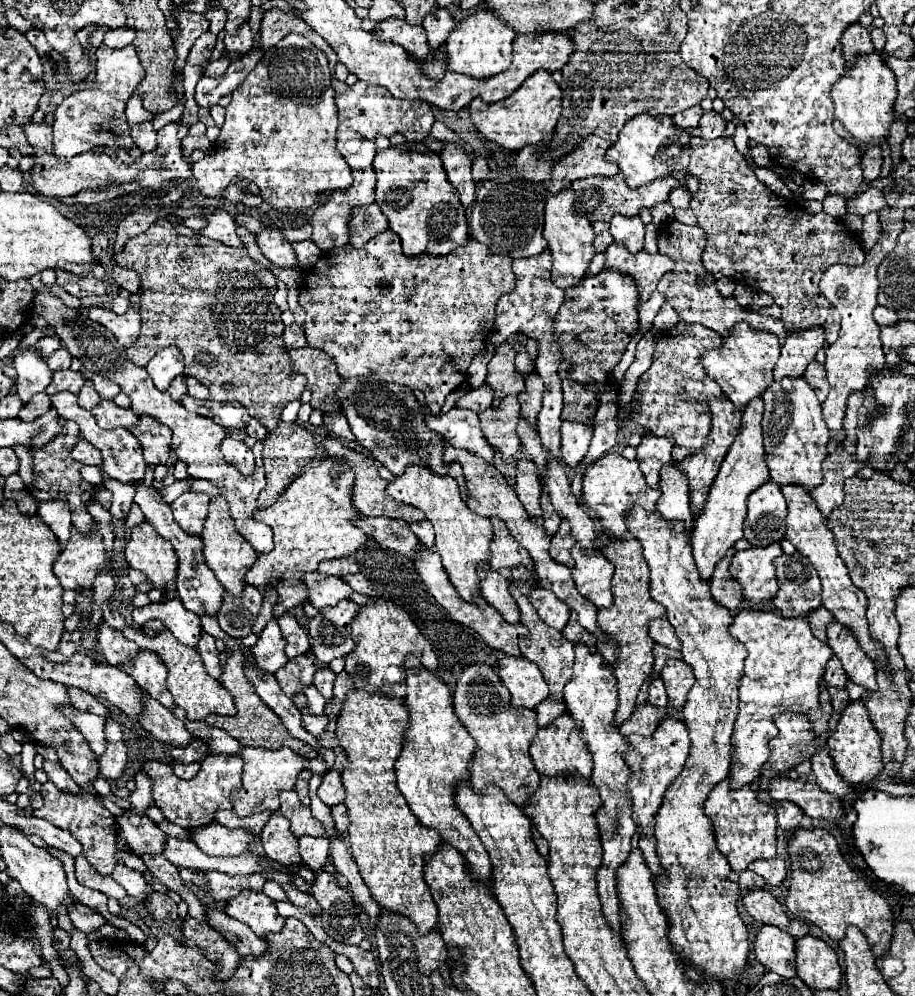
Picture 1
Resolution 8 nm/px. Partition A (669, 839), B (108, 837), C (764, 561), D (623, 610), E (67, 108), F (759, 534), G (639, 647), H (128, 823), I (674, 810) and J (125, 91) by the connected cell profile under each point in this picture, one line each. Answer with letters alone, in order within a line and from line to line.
A I
B
C
D G
E J
F
H

